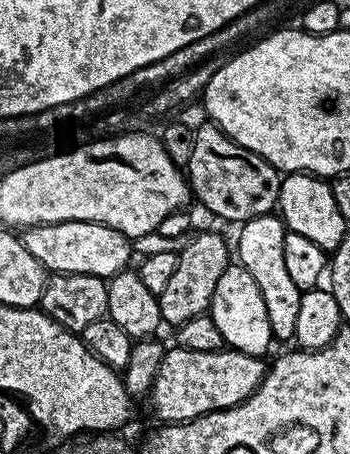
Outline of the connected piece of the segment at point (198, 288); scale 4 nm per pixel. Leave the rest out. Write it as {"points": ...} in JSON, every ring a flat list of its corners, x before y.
{"points":[[202,232,199,236,193,236,180,248,176,270,164,285,162,293,157,296,160,314,167,325,177,326,188,322,190,318,207,315,212,294,216,294,216,282,220,282,220,274,224,274,224,270,232,263,231,245,230,248,226,245,226,240,220,233]]}

